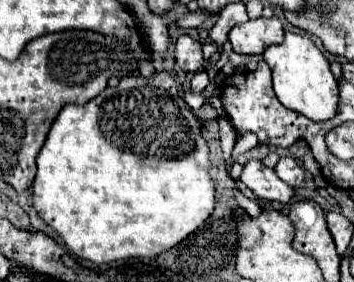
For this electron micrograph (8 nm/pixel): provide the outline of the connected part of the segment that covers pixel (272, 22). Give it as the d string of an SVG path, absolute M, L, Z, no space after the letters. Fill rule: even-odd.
M276 16L258 18L234 26L228 38L232 42L234 52L260 56L264 54L264 48L280 44L284 40L284 28Z

